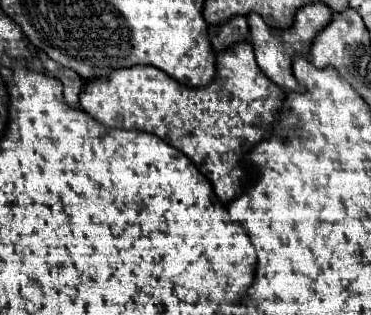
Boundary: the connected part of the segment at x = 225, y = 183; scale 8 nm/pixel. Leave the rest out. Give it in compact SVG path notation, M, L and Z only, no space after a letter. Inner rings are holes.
M239 41L231 45L225 51L217 53L217 73L215 79L205 87L187 87L171 79L169 75L157 71L151 65L133 65L127 69L117 69L109 77L103 79L89 79L85 81L79 103L85 113L89 113L93 119L103 123L105 127L119 127L119 129L139 129L155 133L157 137L165 139L169 145L183 151L195 165L201 165L201 173L211 181L215 195L229 203L239 195L239 185L243 183L245 169L237 167L245 163L245 153L255 147L261 139L269 135L269 129L273 125L275 113L281 109L285 91L279 89L267 75L261 73L253 47L247 41Z

